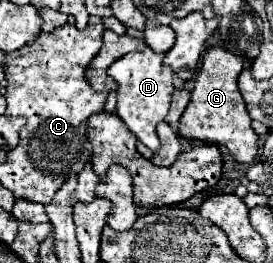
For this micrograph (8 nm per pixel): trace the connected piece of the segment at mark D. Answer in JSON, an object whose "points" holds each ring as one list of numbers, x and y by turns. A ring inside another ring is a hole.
{"points":[[150,47,138,53,128,53,118,61,114,61,114,65,110,65,108,75,118,83,118,105,116,105,118,117,150,151,158,151,160,141,156,135,156,125,164,121,174,91,172,69,164,65,164,55,154,53]]}

